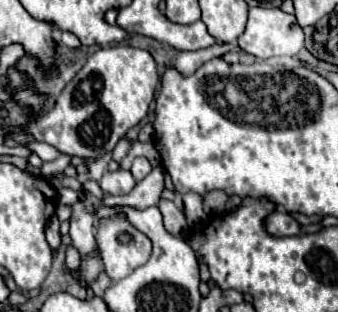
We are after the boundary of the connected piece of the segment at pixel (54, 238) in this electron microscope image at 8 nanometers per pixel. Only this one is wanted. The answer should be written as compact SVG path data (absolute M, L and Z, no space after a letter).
M52 217L46 225L46 241L50 247L58 249L60 247L60 233L58 233L58 227L60 227L60 221L56 217Z

